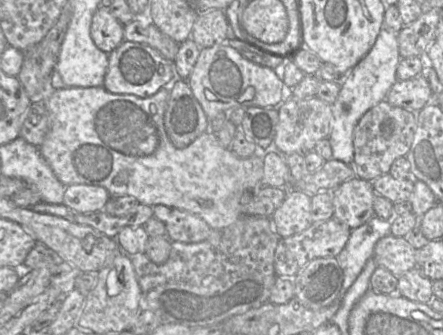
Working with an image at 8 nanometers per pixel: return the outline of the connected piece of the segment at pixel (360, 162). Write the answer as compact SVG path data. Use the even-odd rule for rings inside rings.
M383 100L361 117L353 132L354 160L351 165L356 177L373 181L387 174L392 163L408 153L417 128L417 113L391 106Z

